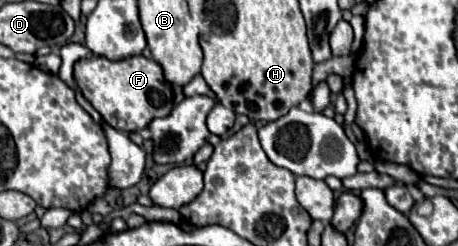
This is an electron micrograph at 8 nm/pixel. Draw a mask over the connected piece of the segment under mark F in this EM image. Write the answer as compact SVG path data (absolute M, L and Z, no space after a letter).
M92 56L90 60L76 62L74 78L84 98L102 114L104 122L120 132L144 130L154 118L166 118L174 108L172 86L166 82L162 68L146 56L132 56L118 62Z

